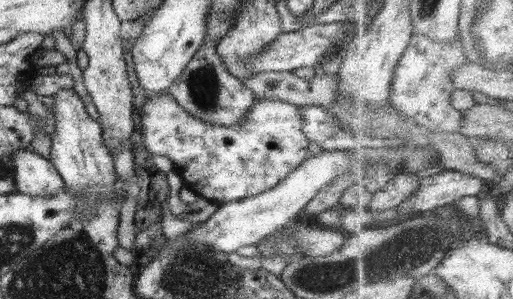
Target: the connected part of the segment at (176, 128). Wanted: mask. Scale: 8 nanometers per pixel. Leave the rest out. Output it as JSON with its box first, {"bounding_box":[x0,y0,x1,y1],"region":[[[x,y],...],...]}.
{"bounding_box":[141,93,312,204],"region":[[[160,93],[158,97],[148,97],[144,100],[141,113],[142,133],[147,151],[153,155],[167,157],[173,163],[173,169],[178,172],[183,181],[183,187],[188,188],[198,197],[216,203],[225,204],[234,200],[260,195],[280,181],[300,165],[302,161],[312,157],[309,151],[309,142],[302,132],[304,118],[297,105],[276,100],[257,100],[246,119],[240,125],[224,127],[206,123],[194,115],[171,97],[170,94]]]}

